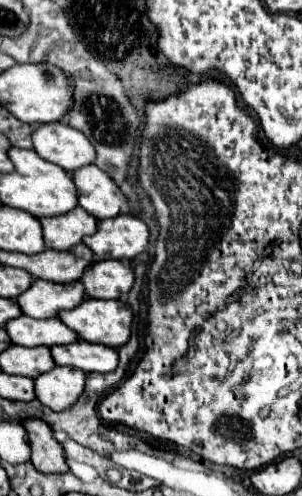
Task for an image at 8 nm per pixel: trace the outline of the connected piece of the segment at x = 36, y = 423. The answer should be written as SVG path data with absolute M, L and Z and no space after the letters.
M27 418L23 426L31 442L31 464L43 474L67 472L63 446L53 438L53 430L39 418Z

